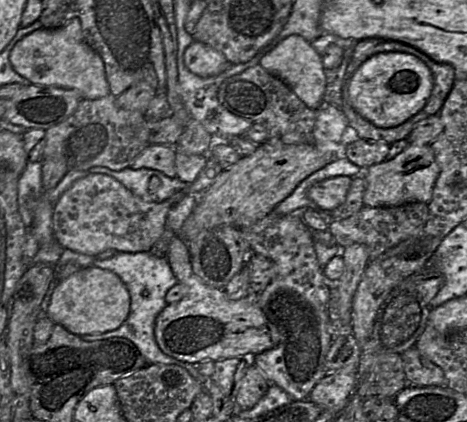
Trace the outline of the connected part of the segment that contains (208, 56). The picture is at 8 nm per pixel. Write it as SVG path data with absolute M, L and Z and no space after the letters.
M198 41L186 48L184 63L192 73L203 78L217 76L231 65L221 52Z

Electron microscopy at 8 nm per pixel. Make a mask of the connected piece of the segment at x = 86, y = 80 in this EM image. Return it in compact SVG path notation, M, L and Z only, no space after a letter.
M77 18L60 28L42 27L26 35L12 49L10 63L18 74L35 85L72 89L87 100L110 94L103 60L86 42Z

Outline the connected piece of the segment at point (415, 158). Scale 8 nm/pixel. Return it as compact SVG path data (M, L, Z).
M409 143L393 159L370 166L362 171L361 174L367 181L363 204L367 207L392 207L412 202L429 203L439 173L440 168L430 145L413 145Z

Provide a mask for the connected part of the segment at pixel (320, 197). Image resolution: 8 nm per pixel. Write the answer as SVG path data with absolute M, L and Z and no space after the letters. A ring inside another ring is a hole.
M337 176L313 185L309 198L321 209L332 211L344 203L353 177Z

